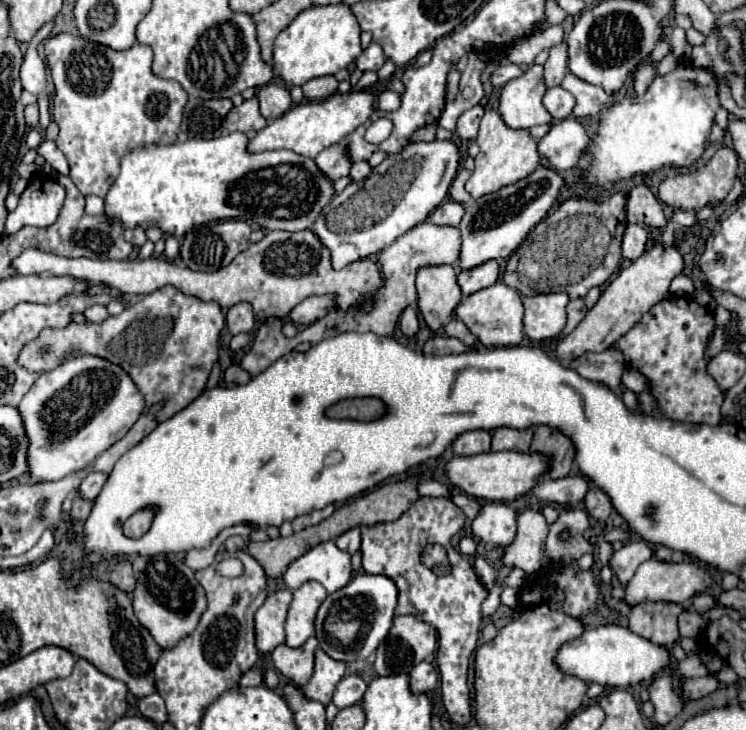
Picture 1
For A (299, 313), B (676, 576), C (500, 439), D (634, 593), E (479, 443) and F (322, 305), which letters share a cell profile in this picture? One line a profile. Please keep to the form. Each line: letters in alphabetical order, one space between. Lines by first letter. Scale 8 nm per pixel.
A F
B D
C
E

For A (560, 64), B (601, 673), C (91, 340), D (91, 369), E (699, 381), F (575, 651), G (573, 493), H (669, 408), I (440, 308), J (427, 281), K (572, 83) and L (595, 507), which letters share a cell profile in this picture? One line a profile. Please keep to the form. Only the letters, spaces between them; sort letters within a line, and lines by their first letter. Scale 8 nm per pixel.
A
B F
C
D
E H
G
I J
K
L

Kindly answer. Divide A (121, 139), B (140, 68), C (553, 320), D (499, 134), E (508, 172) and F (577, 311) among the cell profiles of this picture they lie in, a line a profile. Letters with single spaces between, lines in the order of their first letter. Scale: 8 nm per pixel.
A B
C
D E
F

